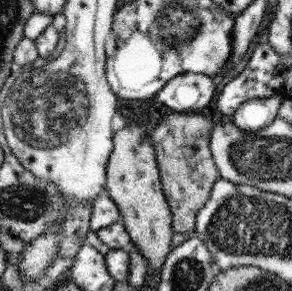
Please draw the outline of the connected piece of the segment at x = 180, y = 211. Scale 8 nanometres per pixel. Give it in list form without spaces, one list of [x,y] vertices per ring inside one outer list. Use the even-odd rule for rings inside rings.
[[[166,111],[151,133],[161,167],[161,185],[169,206],[173,208],[174,233],[195,231],[197,214],[209,200],[212,185],[221,177],[209,145],[213,124],[203,115]]]

